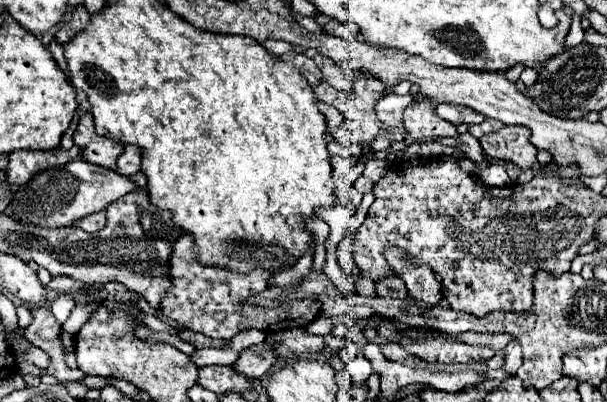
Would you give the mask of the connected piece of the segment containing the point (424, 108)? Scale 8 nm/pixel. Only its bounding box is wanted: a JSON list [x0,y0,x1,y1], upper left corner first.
[404,97,456,141]

